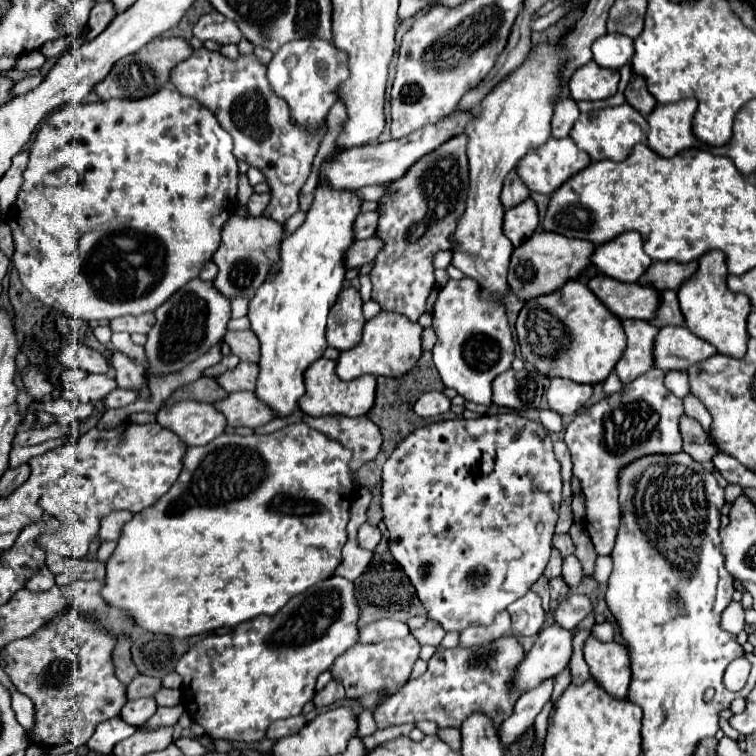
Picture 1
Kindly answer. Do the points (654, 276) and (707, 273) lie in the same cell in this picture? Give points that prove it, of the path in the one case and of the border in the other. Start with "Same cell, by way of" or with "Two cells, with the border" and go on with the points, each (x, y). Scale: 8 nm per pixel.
Two cells, with the border (676, 291), (681, 288), (681, 285), (685, 284), (685, 281), (688, 281), (697, 272), (697, 269), (699, 268), (698, 260)

